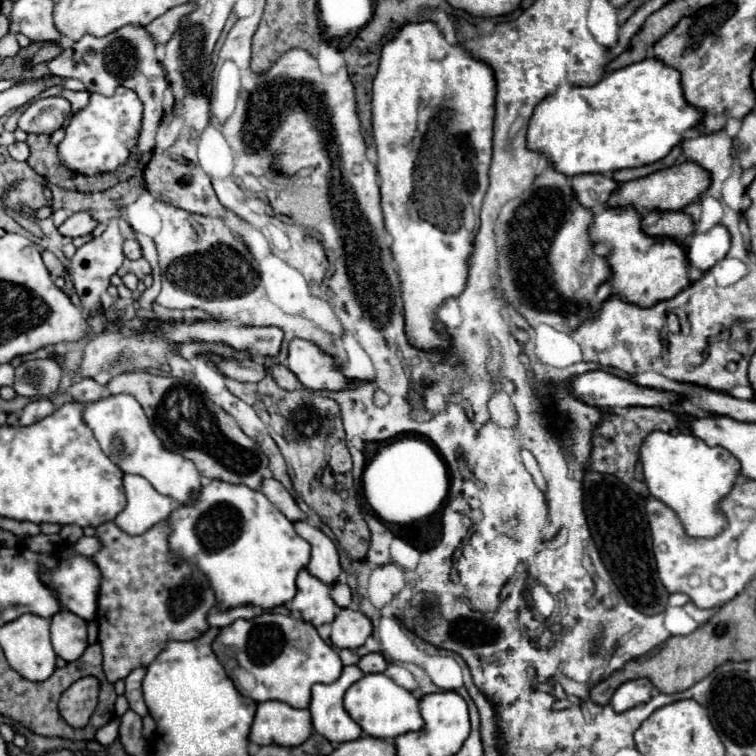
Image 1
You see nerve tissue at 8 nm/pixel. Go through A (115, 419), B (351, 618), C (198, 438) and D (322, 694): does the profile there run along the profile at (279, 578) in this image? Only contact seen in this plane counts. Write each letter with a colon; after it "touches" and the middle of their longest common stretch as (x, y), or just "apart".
A: touches (193, 497)
B: apart
C: touches (233, 483)
D: apart

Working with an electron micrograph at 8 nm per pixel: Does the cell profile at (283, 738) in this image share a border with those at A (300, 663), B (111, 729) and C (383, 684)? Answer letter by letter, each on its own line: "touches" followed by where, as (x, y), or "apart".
A: touches (283, 702)
B: apart
C: apart

